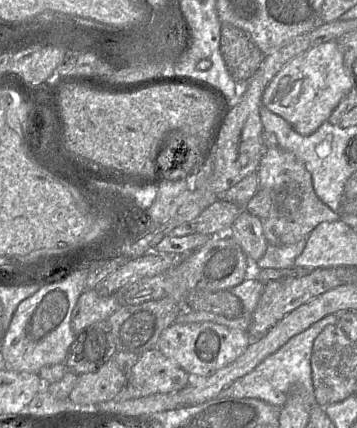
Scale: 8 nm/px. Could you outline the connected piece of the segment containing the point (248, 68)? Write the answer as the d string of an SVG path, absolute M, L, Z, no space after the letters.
M222 23L220 52L235 81L248 80L265 57L245 31L228 23Z

